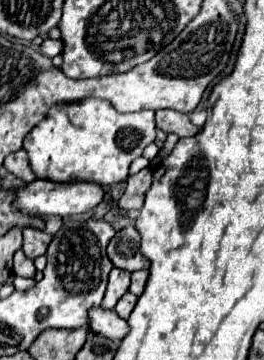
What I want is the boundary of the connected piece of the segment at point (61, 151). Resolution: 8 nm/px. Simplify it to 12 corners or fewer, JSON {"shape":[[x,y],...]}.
{"shape":[[54,104],[24,140],[38,178],[110,186],[154,142],[154,112]]}

